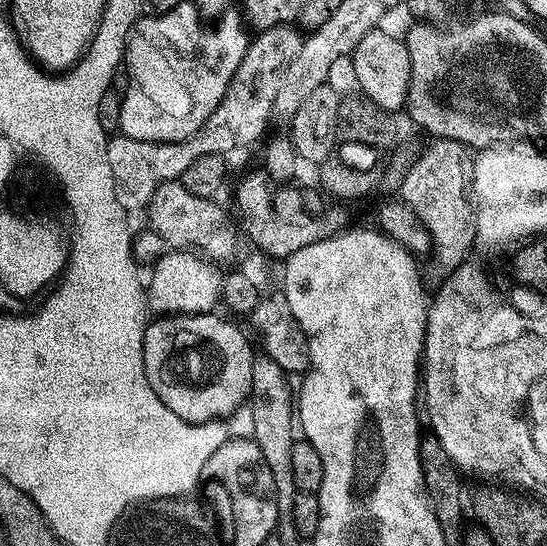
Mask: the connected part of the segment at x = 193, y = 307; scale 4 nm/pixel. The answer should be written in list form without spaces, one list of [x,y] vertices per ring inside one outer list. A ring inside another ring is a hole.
[[[168,251],[151,266],[152,278],[146,281],[148,308],[156,315],[211,313],[221,304],[219,273],[213,262],[191,251]]]

